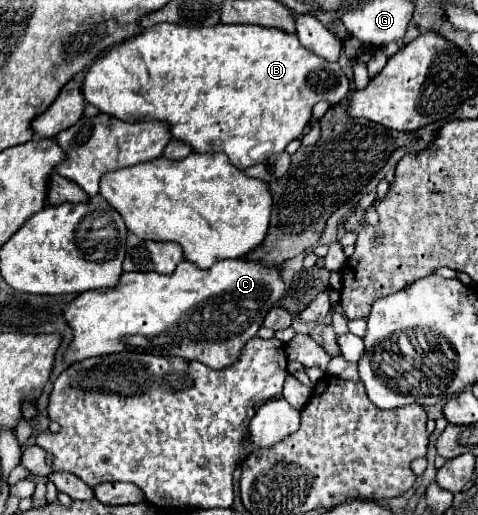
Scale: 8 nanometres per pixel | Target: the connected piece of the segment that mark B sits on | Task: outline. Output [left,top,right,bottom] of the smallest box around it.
[82,24,350,170]

